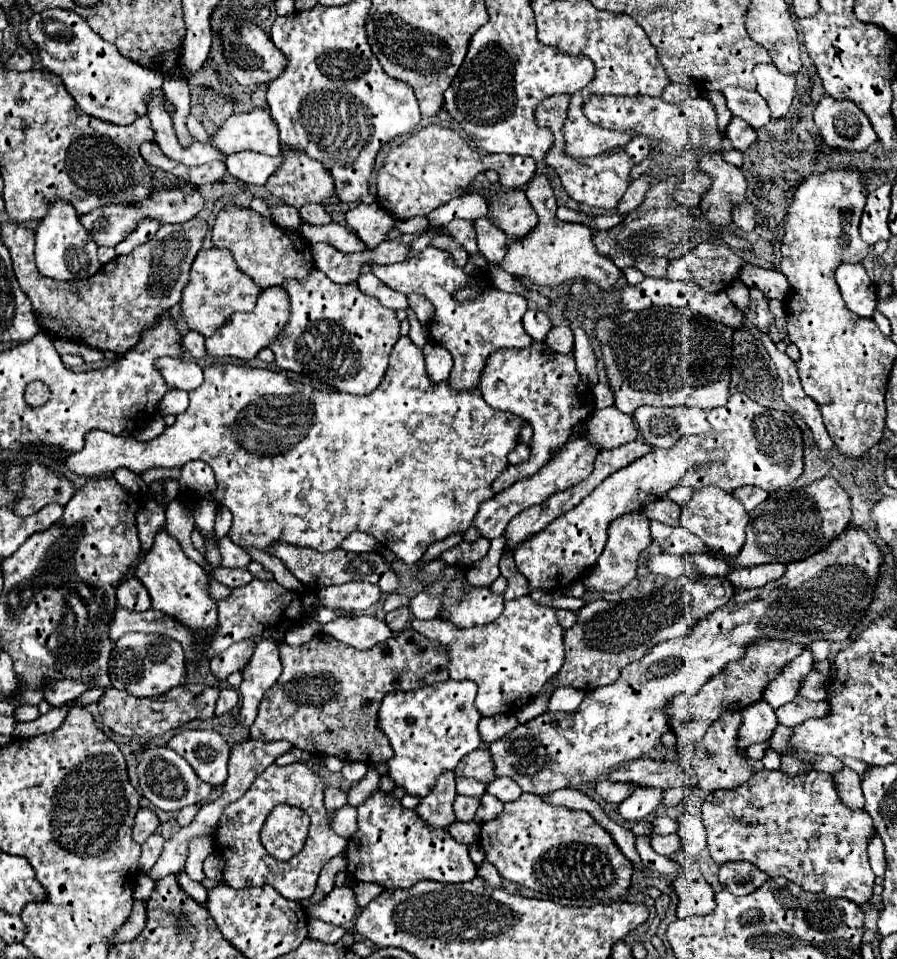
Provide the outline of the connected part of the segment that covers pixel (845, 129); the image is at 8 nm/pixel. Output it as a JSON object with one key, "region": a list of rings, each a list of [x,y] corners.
{"region":[[[823,96],[813,120],[825,144],[845,150],[865,150],[877,140],[877,134],[865,112],[853,102],[841,102]]]}

